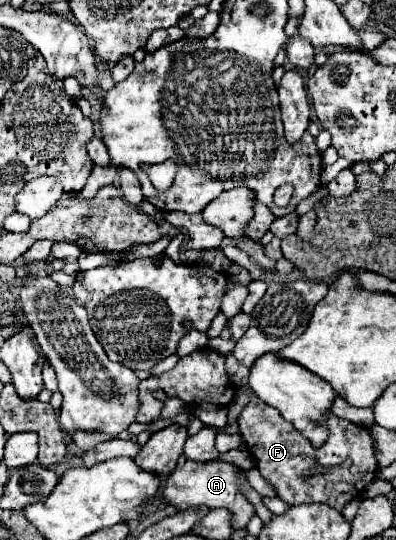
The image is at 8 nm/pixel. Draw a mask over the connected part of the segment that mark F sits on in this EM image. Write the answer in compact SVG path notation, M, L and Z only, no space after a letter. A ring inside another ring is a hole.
M256 395L250 397L246 407L238 415L240 435L244 437L246 447L256 459L260 475L274 487L278 499L282 499L288 505L312 501L326 503L342 513L342 509L354 499L354 489L362 491L370 481L376 479L378 463L374 457L374 441L368 435L366 427L340 419L332 413L326 415L326 421L330 427L330 437L320 449L316 449L308 439L302 437L302 433L294 429L292 423L282 419L282 415L276 409L260 401ZM316 463L322 465L324 471L316 471L310 481L304 481L302 471L314 469Z

